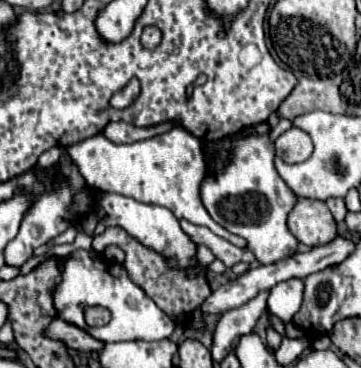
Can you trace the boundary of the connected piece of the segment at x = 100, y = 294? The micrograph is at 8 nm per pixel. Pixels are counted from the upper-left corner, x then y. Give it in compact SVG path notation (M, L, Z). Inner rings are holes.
M76 249L68 257L64 257L62 265L62 281L54 289L54 309L58 319L86 331L94 339L108 343L108 341L132 341L132 339L146 339L146 341L160 341L168 339L176 323L156 307L146 293L128 277L126 269L120 263L110 263L102 257L92 257L88 251ZM88 305L100 305L112 311L112 321L104 327L88 327L84 321L84 309Z

